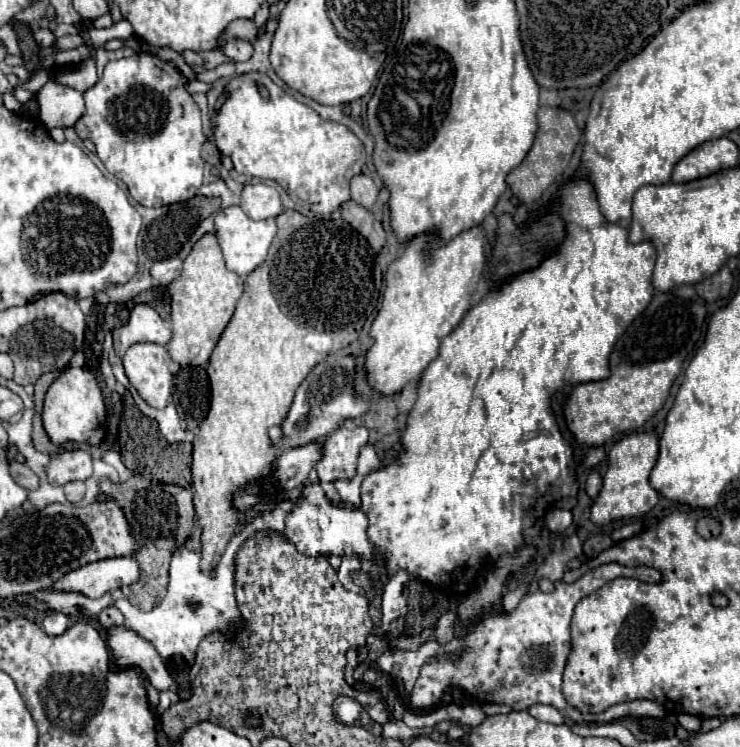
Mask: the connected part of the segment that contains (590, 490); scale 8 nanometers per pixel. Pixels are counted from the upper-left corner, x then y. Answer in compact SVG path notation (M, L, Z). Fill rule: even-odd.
M591 471L589 473L589 477L587 477L587 495L591 497L591 499L595 499L597 495L599 495L599 489L601 489L601 477L599 477L599 473L597 471Z

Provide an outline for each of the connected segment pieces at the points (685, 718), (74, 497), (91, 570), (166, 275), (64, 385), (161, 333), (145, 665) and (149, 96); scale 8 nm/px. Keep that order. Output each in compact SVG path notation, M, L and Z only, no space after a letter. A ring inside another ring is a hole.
M679 713L679 715L677 715L677 721L679 721L679 725L685 727L687 731L699 731L699 727L701 727L701 721L699 721L695 715Z
M71 481L63 487L65 491L65 497L71 501L71 503L79 503L85 495L85 483L83 481Z
M107 557L69 571L53 587L61 591L79 591L91 599L97 599L107 591L135 581L139 581L139 563L135 557Z
M179 257L157 261L151 267L151 277L153 277L155 285L169 285L173 279L177 279L181 275L181 265L183 265L183 261Z
M65 369L47 389L43 407L43 427L53 443L67 441L99 445L105 437L105 401L97 377L89 369Z
M137 303L129 311L129 321L119 329L113 329L113 349L119 357L135 343L159 343L167 345L171 337L169 325L149 305Z
M111 627L107 639L109 639L113 659L119 667L139 665L139 669L149 677L151 685L157 691L171 689L173 679L167 673L157 649L153 649L153 645L149 645L149 641L141 639L137 633L133 633L125 627Z
M137 53L105 65L103 75L97 85L83 93L85 97L85 115L75 123L75 131L81 139L91 139L97 147L97 157L103 161L109 173L121 179L131 197L143 207L163 207L179 201L191 199L203 181L203 159L201 147L205 135L201 129L201 113L193 97L185 91L187 79L169 63L163 63L151 53ZM123 117L119 129L113 127L115 119Z

